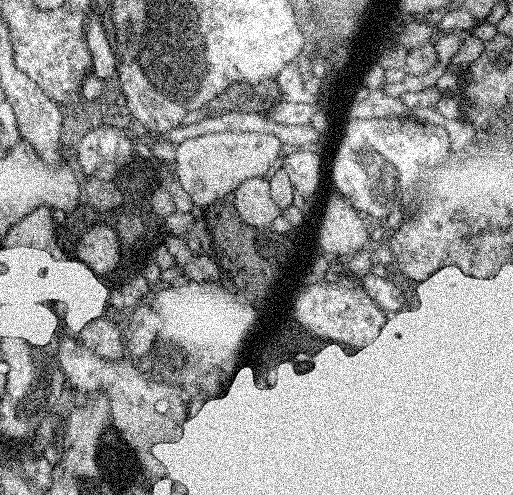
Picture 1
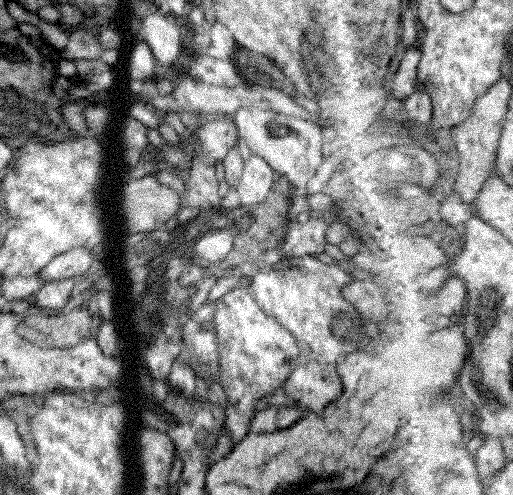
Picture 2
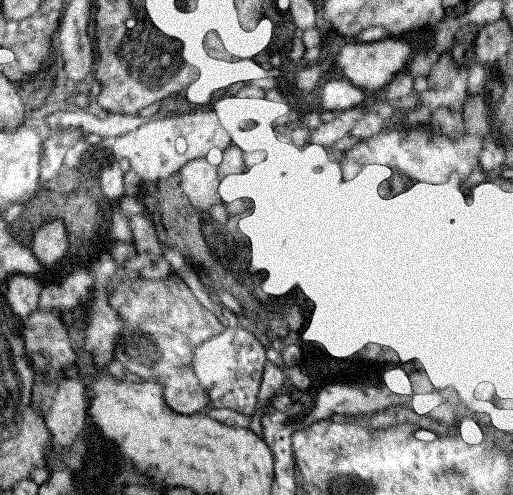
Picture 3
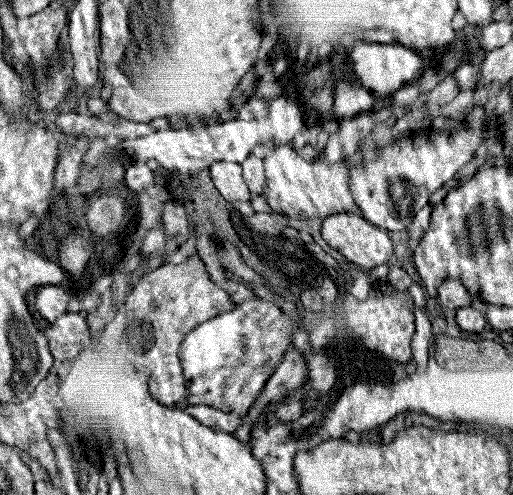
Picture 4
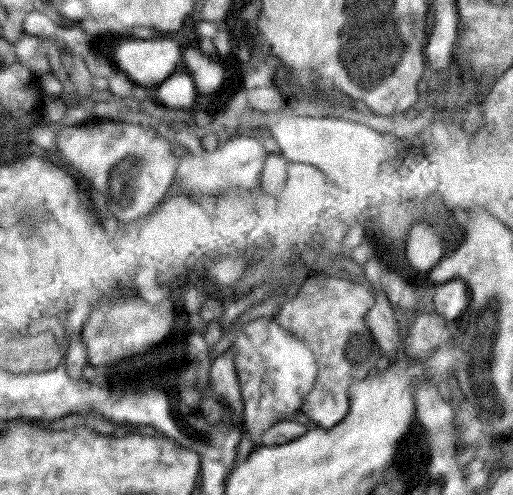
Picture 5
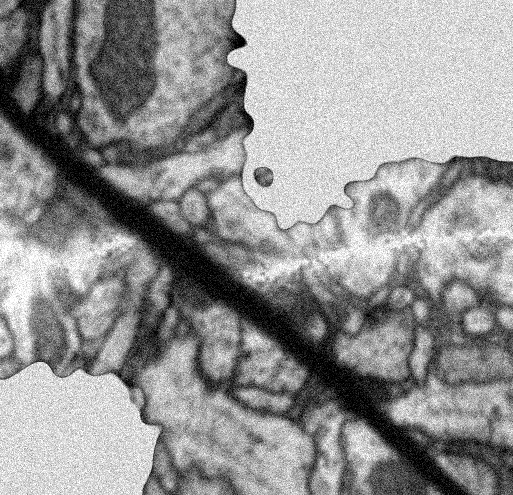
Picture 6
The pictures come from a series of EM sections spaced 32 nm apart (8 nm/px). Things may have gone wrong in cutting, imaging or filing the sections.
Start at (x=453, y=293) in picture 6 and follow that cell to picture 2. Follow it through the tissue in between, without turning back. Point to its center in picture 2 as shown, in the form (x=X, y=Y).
(x=72, y=264)

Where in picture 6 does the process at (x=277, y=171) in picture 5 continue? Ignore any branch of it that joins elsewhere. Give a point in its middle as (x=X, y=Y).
(x=195, y=212)

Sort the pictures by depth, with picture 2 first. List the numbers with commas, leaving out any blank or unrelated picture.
2, 1, 5, 3, 4, 6

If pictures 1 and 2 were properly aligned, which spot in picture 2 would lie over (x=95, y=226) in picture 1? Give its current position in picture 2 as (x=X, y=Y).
(x=418, y=238)

